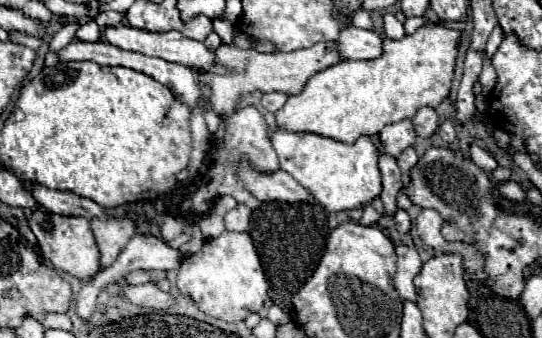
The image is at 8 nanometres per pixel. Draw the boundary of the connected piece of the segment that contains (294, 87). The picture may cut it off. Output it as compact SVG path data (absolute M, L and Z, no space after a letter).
M322 41L322 43L316 43L308 49L298 49L298 51L292 51L292 53L280 53L280 51L258 53L256 49L242 51L234 45L220 45L216 49L216 61L220 61L220 65L224 65L230 71L224 73L224 75L198 73L198 79L200 79L200 83L210 87L210 91L212 91L210 103L212 103L216 115L230 117L234 113L234 107L238 105L238 101L244 95L250 95L254 91L262 91L262 93L280 91L280 93L286 93L286 95L296 95L304 89L306 81L314 73L340 63L342 57L340 57L340 53L336 53L336 41Z

